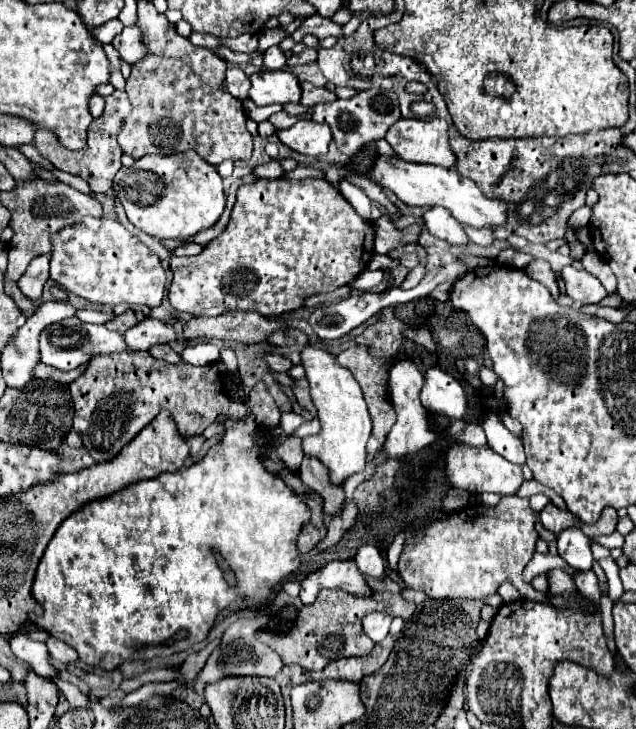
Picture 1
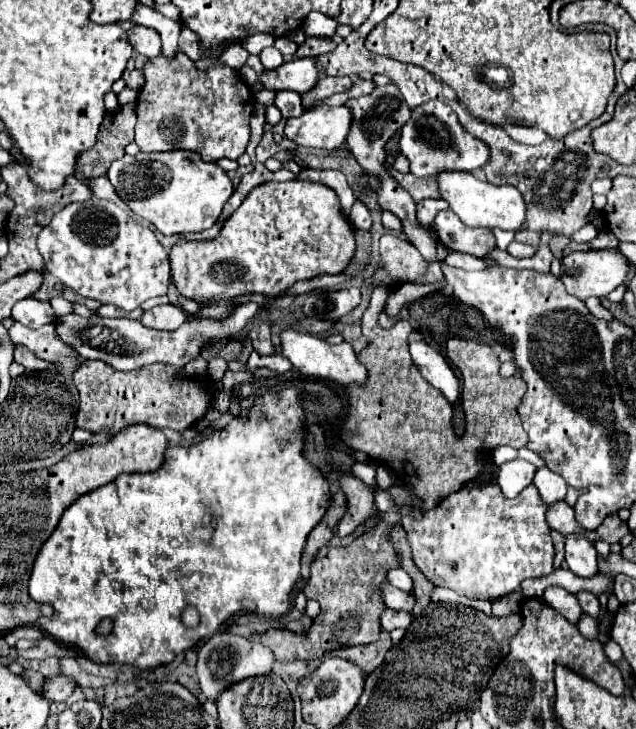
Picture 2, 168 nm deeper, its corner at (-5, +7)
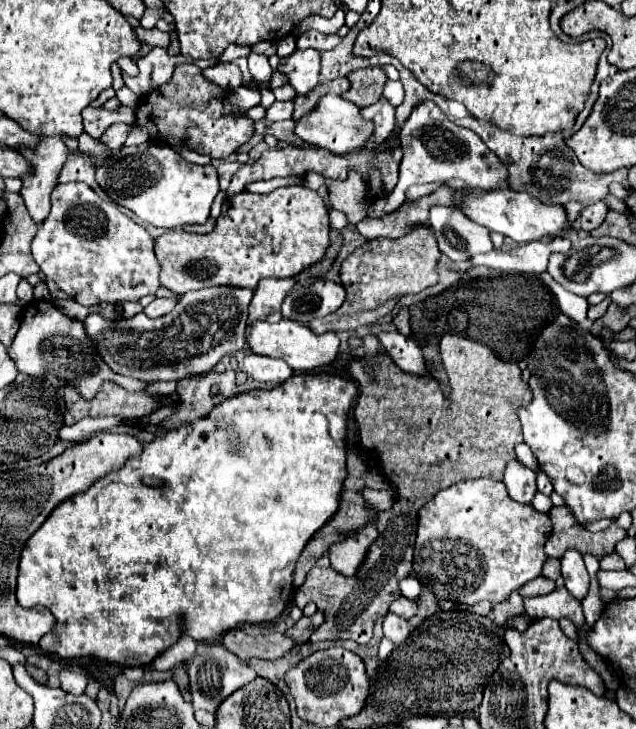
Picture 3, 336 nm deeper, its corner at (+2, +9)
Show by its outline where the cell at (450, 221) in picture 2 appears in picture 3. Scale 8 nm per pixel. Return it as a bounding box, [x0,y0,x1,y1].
[428,207,492,261]

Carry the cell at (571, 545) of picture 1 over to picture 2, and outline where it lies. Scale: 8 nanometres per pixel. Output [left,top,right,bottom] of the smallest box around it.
[565,535,597,577]

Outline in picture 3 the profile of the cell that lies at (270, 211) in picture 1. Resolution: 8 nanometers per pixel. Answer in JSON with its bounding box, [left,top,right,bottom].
[154,185,328,295]

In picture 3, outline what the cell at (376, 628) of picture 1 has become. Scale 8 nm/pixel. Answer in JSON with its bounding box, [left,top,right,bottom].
[382,613,410,645]

